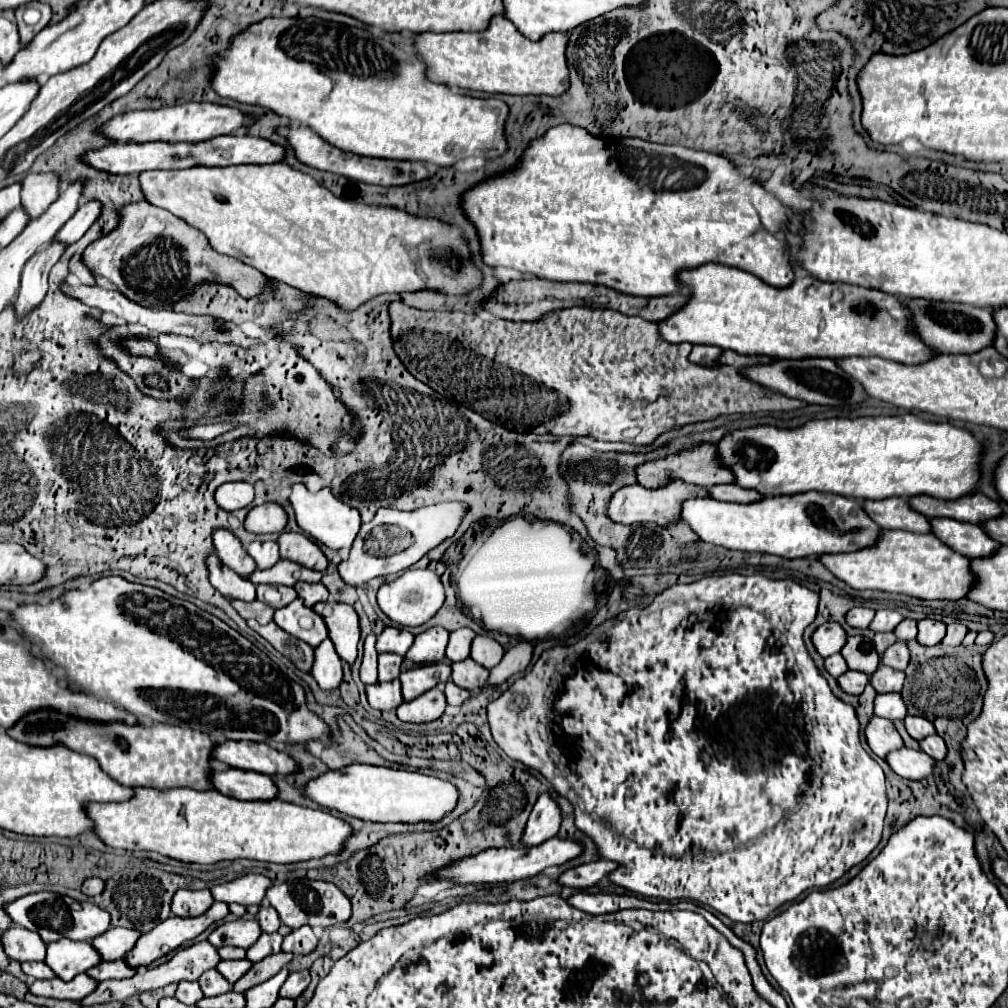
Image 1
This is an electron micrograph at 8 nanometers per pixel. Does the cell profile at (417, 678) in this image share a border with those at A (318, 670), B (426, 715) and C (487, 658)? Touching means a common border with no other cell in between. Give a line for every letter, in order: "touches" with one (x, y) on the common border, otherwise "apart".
A: apart
B: touches (423, 693)
C: apart

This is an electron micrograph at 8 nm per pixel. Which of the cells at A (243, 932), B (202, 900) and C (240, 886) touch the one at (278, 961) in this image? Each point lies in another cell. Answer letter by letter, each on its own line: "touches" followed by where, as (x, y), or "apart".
A: apart
B: apart
C: apart

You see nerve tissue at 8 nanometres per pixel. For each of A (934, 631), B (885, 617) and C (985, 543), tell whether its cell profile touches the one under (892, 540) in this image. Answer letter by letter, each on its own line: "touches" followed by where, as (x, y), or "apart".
A: apart
B: apart
C: touches (949, 546)

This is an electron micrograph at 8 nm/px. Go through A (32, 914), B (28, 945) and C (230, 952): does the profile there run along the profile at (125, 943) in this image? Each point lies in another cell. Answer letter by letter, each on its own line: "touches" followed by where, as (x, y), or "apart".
A: touches (100, 933)
B: apart
C: apart

